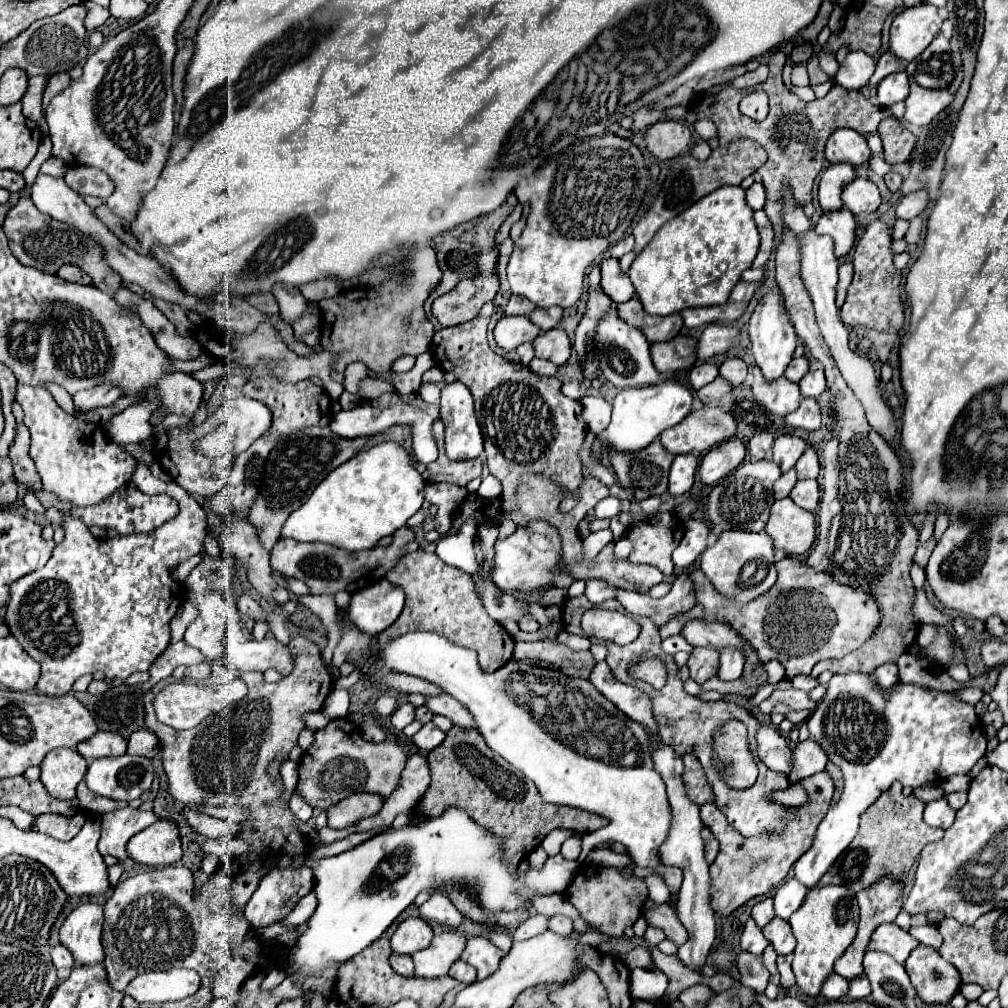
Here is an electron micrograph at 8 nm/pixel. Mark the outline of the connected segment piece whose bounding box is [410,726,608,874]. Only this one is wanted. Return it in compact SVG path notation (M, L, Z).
M452 726L446 732L444 742L428 754L428 766L432 782L412 810L410 822L420 824L424 820L436 818L450 806L458 806L470 812L470 818L474 818L474 822L502 840L502 858L512 874L516 872L518 860L524 860L534 848L538 848L548 832L566 828L578 834L586 834L606 826L608 822L606 818L592 812L546 804L534 782L530 782L520 770L516 770L502 756L490 750L476 728Z

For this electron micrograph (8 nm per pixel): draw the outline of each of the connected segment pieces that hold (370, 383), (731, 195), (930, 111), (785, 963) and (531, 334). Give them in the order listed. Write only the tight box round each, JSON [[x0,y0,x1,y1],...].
[[359,376,394,400],[628,186,758,316],[904,70,960,126],[778,954,796,988],[494,316,540,350]]

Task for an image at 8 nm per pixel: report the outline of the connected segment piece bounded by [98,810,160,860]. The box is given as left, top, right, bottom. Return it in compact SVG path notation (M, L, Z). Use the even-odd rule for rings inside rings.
M118 810L102 816L102 838L98 842L98 850L102 856L112 854L118 860L128 858L126 844L128 840L138 834L140 830L148 828L160 820L154 812L142 812L142 810Z

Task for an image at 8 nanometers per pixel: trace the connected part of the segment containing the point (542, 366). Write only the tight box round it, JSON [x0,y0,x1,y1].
[528,358,558,376]

